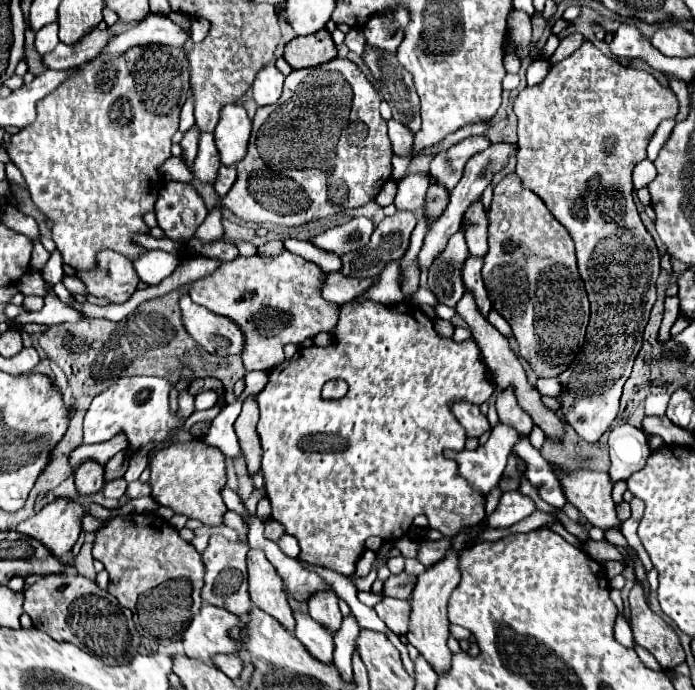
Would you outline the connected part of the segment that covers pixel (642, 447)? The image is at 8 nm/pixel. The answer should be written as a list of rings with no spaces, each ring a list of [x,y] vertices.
[[[631,424],[615,426],[609,432],[609,454],[611,454],[611,468],[613,480],[627,480],[633,472],[641,470],[651,454],[645,432]]]

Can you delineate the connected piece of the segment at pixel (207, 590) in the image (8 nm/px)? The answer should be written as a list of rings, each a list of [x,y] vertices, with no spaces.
[[[211,536],[211,542],[207,546],[207,550],[201,554],[203,562],[207,564],[207,568],[217,566],[217,570],[211,570],[207,576],[213,578],[205,578],[205,586],[201,590],[201,596],[205,602],[225,608],[241,618],[245,618],[249,614],[249,610],[253,608],[251,598],[249,598],[249,590],[247,590],[247,566],[245,566],[245,554],[247,554],[247,546],[241,542],[231,542],[225,537]]]

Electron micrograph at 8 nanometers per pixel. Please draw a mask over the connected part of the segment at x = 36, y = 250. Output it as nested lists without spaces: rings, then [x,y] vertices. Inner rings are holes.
[[[35,241],[29,267],[32,267],[32,270],[34,271],[41,271],[43,264],[48,260],[49,255],[50,253],[44,248],[41,242]]]

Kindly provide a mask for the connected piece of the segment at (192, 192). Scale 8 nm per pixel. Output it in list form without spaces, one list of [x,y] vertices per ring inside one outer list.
[[[169,180],[159,190],[155,214],[167,238],[187,242],[203,224],[207,208],[201,194],[195,190],[191,182]]]

